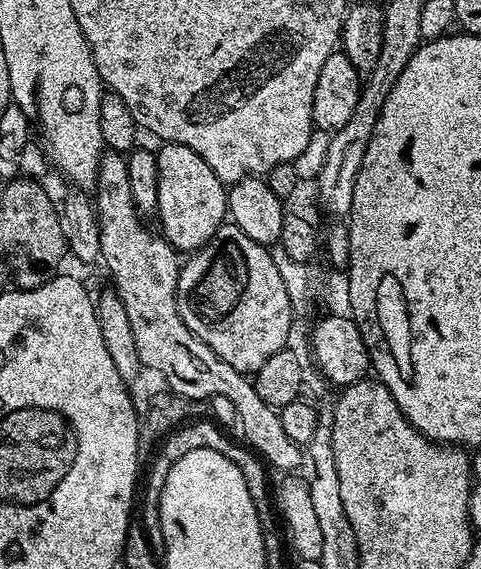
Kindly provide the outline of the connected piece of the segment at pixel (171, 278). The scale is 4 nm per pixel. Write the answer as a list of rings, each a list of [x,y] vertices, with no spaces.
[[[105,151],[100,159],[100,169],[96,175],[94,189],[94,207],[97,222],[100,224],[101,257],[102,264],[108,267],[112,275],[111,287],[120,296],[122,305],[126,308],[127,317],[130,318],[130,327],[134,334],[134,343],[137,346],[137,354],[143,367],[148,372],[157,372],[165,380],[171,391],[179,396],[194,398],[195,400],[211,401],[214,396],[228,399],[236,411],[236,424],[244,431],[243,439],[247,447],[259,454],[269,465],[281,468],[281,473],[292,474],[302,464],[301,445],[290,442],[283,430],[280,414],[277,409],[270,407],[262,398],[258,398],[258,390],[255,383],[245,373],[234,370],[230,362],[222,362],[206,342],[202,342],[182,322],[182,314],[178,314],[178,302],[176,301],[176,287],[180,277],[181,257],[175,248],[164,239],[163,235],[151,232],[144,225],[145,217],[134,206],[134,194],[130,194],[130,178],[128,177],[127,159],[119,152]]]

